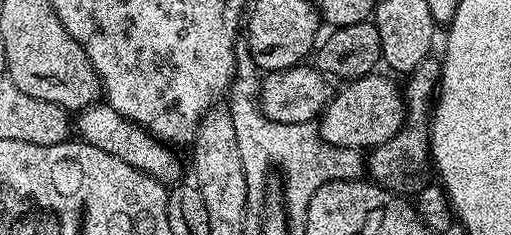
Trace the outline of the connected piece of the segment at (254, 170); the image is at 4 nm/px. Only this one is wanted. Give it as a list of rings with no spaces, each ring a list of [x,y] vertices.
[[[233,87],[230,107],[234,118],[234,134],[238,134],[238,154],[242,154],[242,166],[246,182],[256,186],[264,180],[268,164],[277,164],[284,175],[284,200],[289,217],[303,217],[310,206],[310,198],[324,184],[335,180],[354,180],[366,172],[366,160],[359,148],[339,148],[328,144],[320,136],[315,123],[279,124],[260,112],[257,101],[248,97],[244,88]]]

